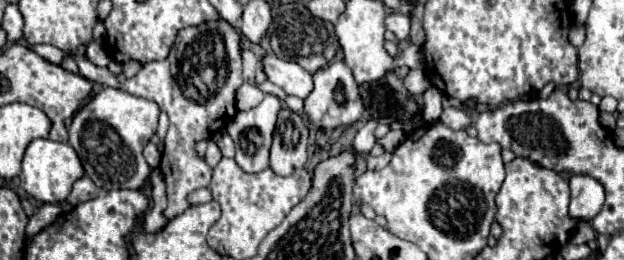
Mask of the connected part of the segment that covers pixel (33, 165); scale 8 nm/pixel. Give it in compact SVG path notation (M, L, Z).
M34 139L24 153L20 185L36 201L62 203L70 195L74 181L78 181L82 175L84 175L82 163L78 159L76 151L72 149L72 145L56 143L56 141L50 141L50 139Z

